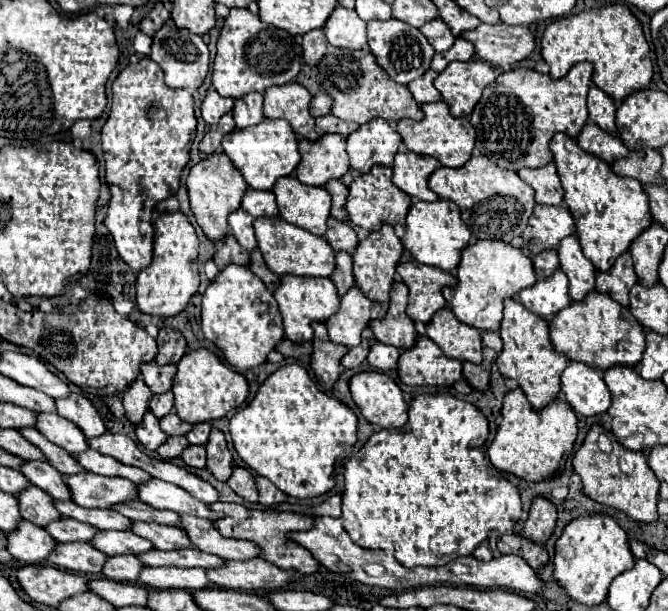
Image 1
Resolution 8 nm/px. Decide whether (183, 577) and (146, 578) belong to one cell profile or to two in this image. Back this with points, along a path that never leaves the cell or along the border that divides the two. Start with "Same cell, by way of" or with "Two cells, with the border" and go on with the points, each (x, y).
Same cell, by way of (164, 580)

